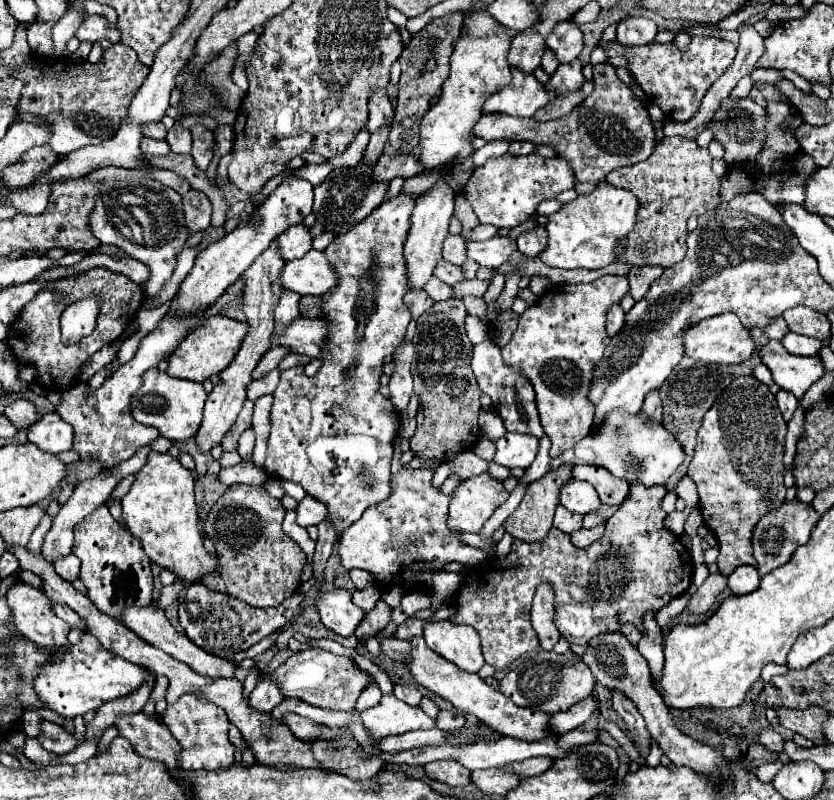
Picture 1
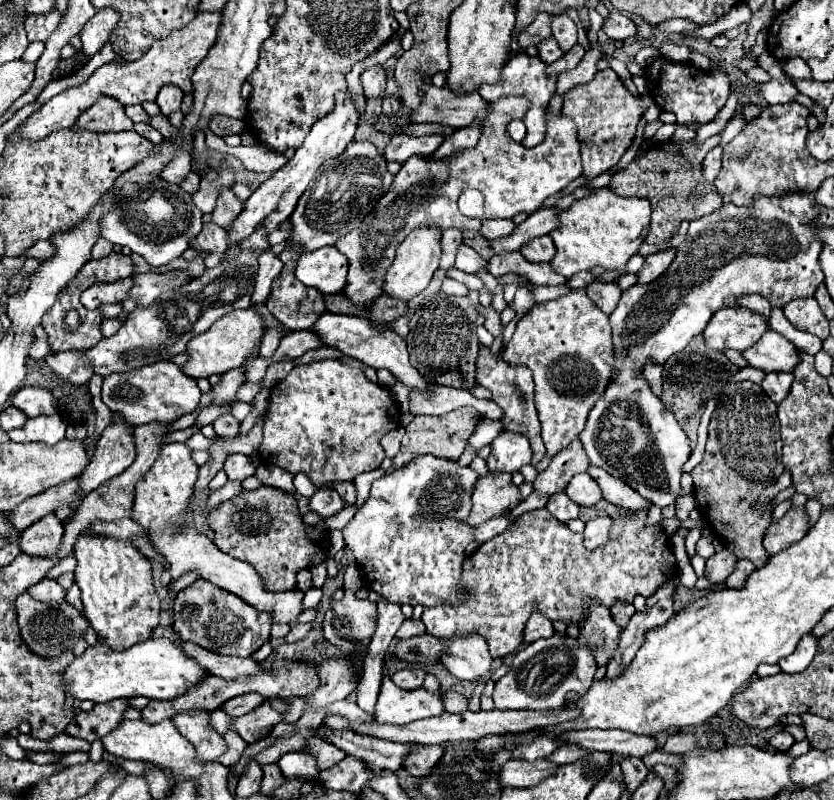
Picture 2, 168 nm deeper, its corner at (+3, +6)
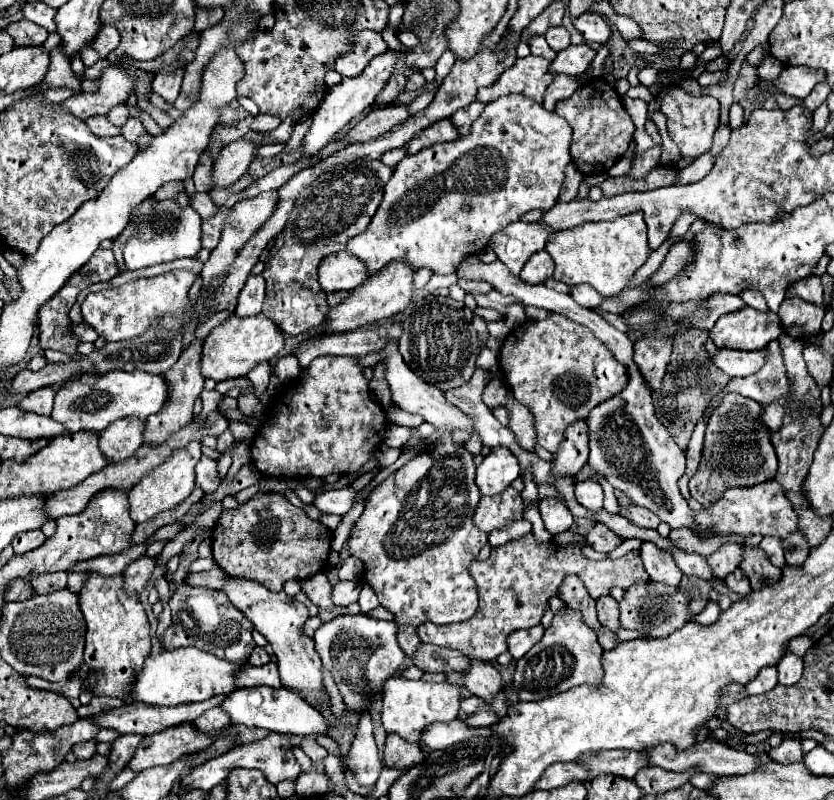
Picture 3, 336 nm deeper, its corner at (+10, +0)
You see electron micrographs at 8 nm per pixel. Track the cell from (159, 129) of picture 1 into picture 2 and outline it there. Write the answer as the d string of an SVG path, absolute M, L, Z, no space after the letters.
M126 106L126 116L132 120L132 122L150 122L150 116L144 112L142 106Z

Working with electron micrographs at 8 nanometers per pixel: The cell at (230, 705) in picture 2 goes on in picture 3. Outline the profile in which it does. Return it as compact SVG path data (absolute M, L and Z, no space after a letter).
M211 708L211 710L207 710L203 716L199 716L195 720L195 726L201 732L223 730L223 728L229 728L229 724L231 724L231 720L227 720L227 712L223 712L221 708Z

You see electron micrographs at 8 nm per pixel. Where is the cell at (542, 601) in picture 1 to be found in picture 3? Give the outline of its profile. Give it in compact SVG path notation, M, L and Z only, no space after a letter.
M533 626L533 628L527 628L527 630L515 630L509 634L507 638L507 644L509 644L509 652L515 660L519 660L523 654L529 652L529 648L533 644L537 644L543 636L545 628L543 626Z

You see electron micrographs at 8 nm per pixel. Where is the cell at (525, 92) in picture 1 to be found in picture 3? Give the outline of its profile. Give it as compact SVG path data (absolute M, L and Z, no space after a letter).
M529 54L527 58L517 60L511 68L507 68L499 80L487 88L479 88L477 100L487 104L491 100L497 100L505 94L525 94L540 104L543 102L543 92L554 79L554 74L549 72L549 62L545 58Z

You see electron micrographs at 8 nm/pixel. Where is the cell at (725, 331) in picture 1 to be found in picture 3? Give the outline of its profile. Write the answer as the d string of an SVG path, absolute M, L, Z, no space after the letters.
M745 306L737 312L721 316L709 330L709 338L717 348L759 350L775 340L781 332L783 328L775 312L757 312Z

